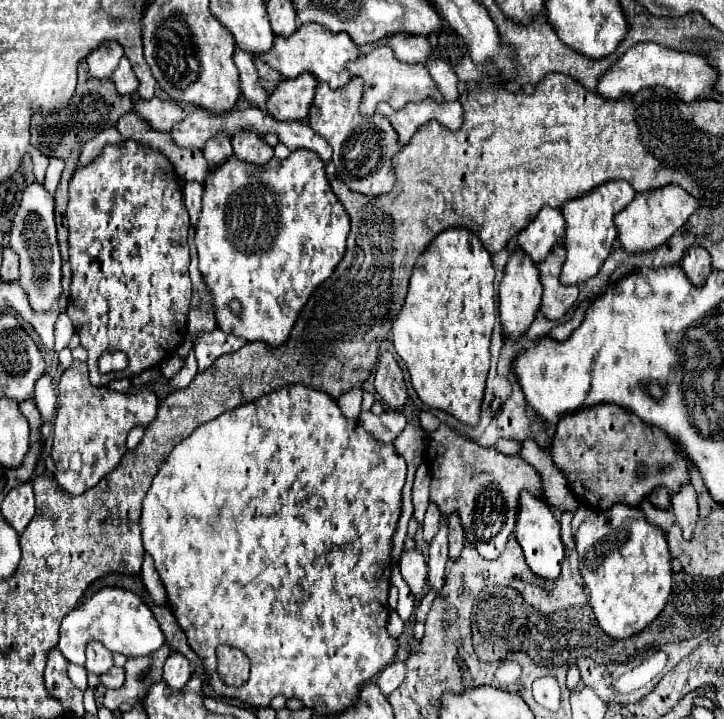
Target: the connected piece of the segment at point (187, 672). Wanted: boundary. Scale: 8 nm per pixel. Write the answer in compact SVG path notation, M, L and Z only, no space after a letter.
M173 652L167 660L165 660L165 666L163 666L163 680L173 688L173 690L181 690L187 680L191 678L191 666L189 666L189 660L179 654L179 652Z

